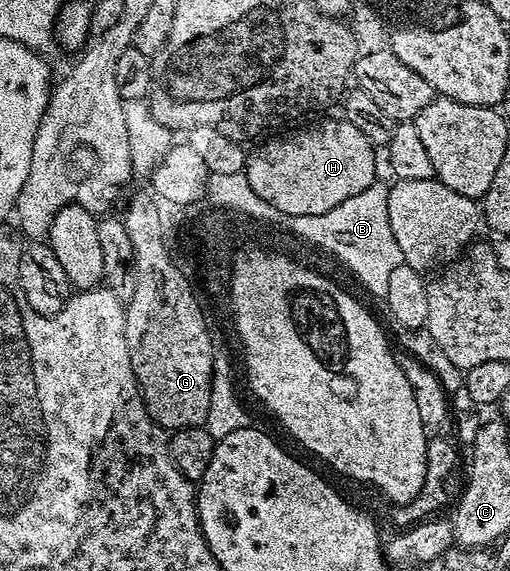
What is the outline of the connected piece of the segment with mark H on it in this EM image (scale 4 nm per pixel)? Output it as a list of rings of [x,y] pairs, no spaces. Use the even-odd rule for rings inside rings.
[[[344,118],[338,120],[322,120],[319,124],[314,124],[311,128],[302,128],[299,132],[290,132],[287,136],[278,136],[275,140],[270,140],[258,153],[251,155],[246,161],[244,169],[245,183],[252,190],[256,190],[256,194],[260,198],[264,198],[264,202],[268,202],[283,217],[292,216],[311,216],[312,214],[324,214],[328,210],[332,210],[332,206],[340,206],[340,202],[344,202],[348,198],[352,198],[356,194],[360,194],[360,190],[367,188],[369,184],[375,183],[374,176],[374,152],[375,145],[368,142],[368,138],[364,138],[364,134],[360,134],[360,130],[356,130],[356,126],[352,126]]]

